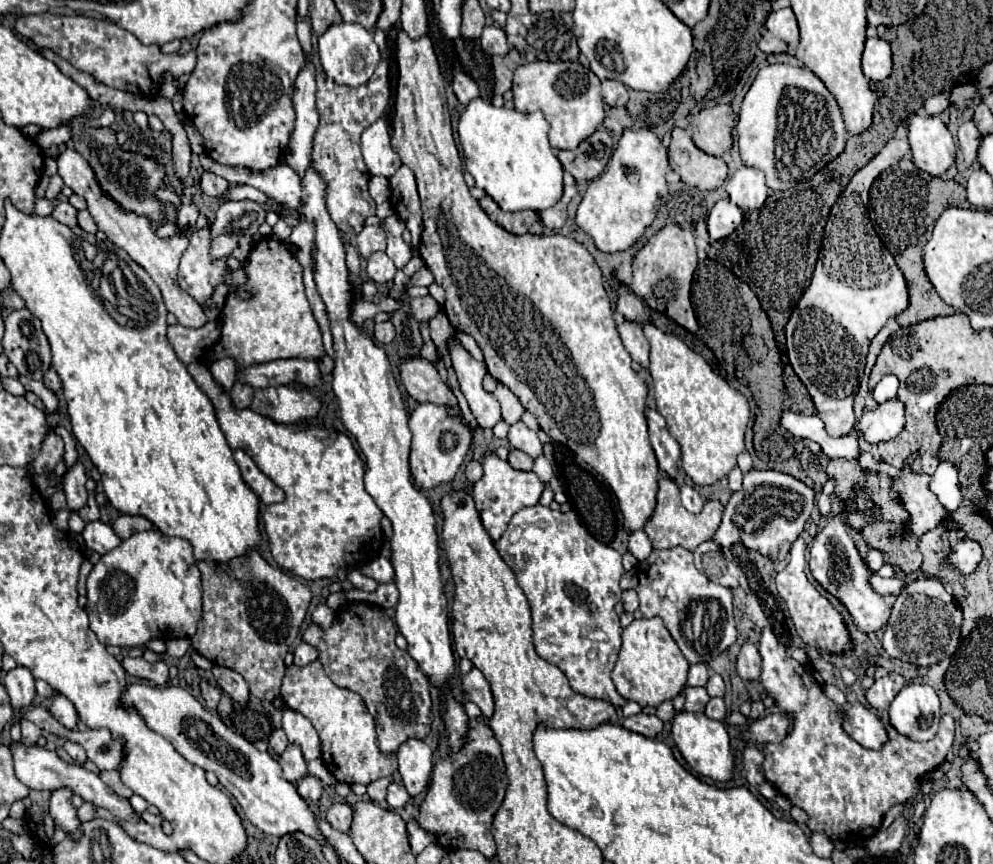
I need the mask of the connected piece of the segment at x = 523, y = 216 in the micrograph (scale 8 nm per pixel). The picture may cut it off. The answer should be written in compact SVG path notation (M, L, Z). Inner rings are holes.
M483 196L479 200L481 208L487 212L487 216L497 222L499 226L503 226L505 230L513 232L513 234L525 234L531 226L531 222L535 220L535 212L533 210L521 210L521 212L515 212L515 214L507 214L503 210L499 210L495 206L495 200L491 196Z

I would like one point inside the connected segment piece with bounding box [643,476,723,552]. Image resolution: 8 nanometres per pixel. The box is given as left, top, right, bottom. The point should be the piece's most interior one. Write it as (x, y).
(671, 525)

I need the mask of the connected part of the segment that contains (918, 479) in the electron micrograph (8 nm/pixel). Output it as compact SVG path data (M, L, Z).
M901 470L901 474L901 480L895 480L895 490L901 494L901 502L911 514L911 534L919 538L945 520L945 510L927 488L929 476L919 476L911 470Z

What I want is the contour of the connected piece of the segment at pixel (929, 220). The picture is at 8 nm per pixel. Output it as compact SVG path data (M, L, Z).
M903 158L895 166L887 168L871 186L871 222L875 226L875 232L879 234L883 246L893 254L899 270L903 272L907 280L909 290L909 306L901 314L897 314L899 326L911 326L929 318L937 316L949 316L955 314L955 310L945 304L929 284L925 270L923 270L923 248L931 238L935 220L947 210L949 206L959 208L971 208L971 204L965 198L965 188L957 184L955 180L941 180L935 176L929 176L927 172L919 170L909 158Z

